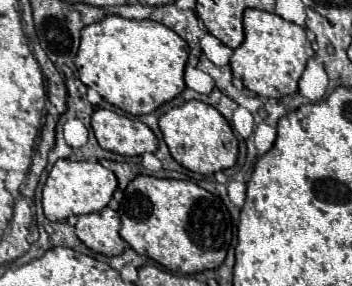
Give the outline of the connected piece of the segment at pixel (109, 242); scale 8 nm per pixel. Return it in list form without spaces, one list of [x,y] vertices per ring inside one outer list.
[[[103,208],[93,214],[77,216],[77,238],[93,252],[103,256],[119,256],[125,250],[125,242],[119,236],[121,220],[111,208]]]

